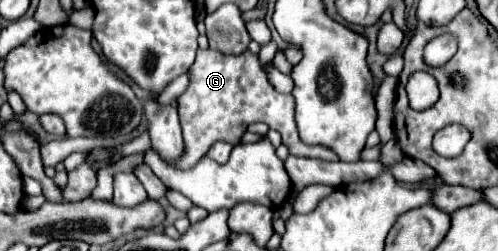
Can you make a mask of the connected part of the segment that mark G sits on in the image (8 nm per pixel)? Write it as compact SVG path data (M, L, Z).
M198 50L196 62L190 68L190 86L178 98L178 116L184 132L186 152L178 160L178 168L192 168L208 148L218 142L238 144L240 136L246 132L248 124L264 122L272 130L278 130L282 144L288 146L294 156L314 156L322 160L338 160L336 152L330 152L326 146L308 146L298 138L294 122L294 98L290 94L280 94L270 84L266 70L260 64L258 54L246 50L244 54L222 54L218 50Z

